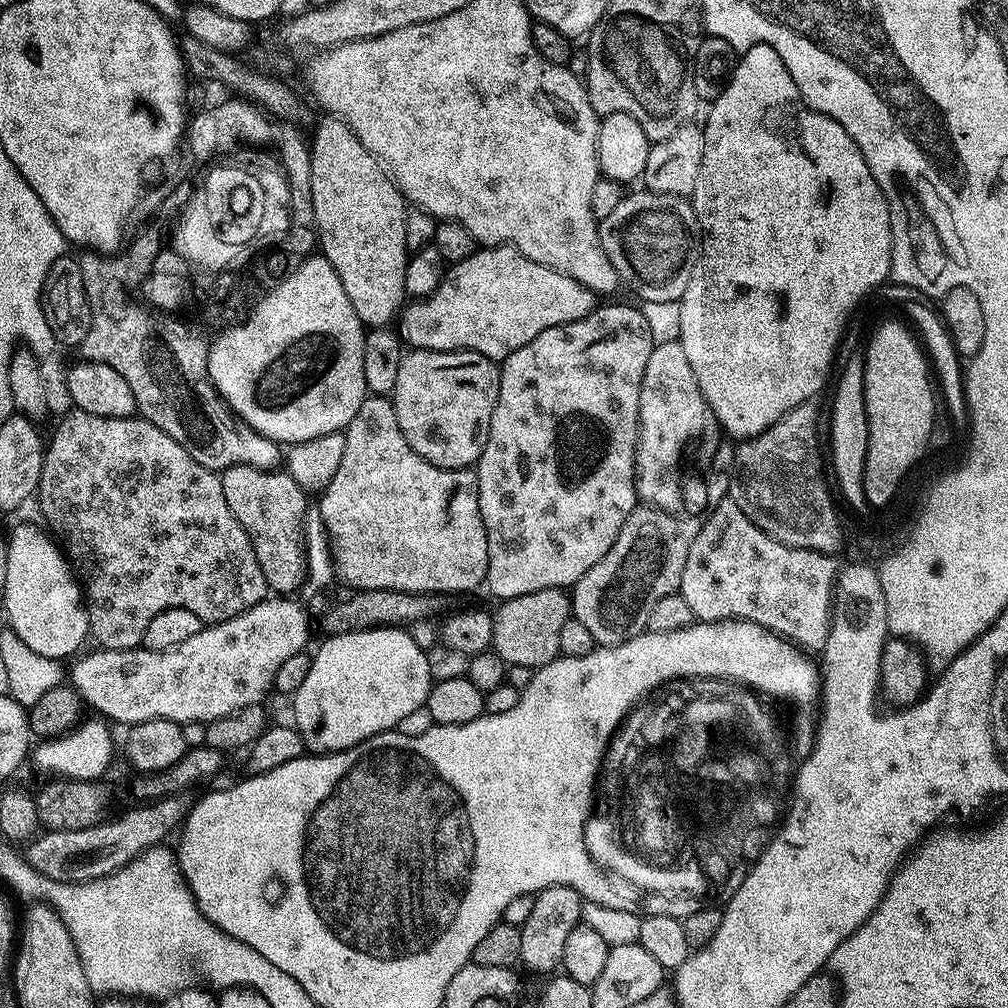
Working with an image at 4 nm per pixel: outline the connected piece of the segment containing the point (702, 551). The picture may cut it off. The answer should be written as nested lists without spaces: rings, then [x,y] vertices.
[[[725,498],[715,505],[716,509],[701,523],[698,538],[686,554],[686,570],[682,570],[680,596],[686,598],[693,617],[697,621],[709,620],[750,620],[771,632],[794,641],[801,649],[823,649],[830,622],[832,621],[832,597],[838,575],[838,564],[827,552],[815,552],[805,548],[791,548],[766,534],[736,503]]]

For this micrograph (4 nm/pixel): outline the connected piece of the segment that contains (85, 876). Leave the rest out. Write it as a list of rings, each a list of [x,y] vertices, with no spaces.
[[[184,789],[182,792],[173,792],[168,796],[159,797],[150,803],[138,806],[122,815],[120,818],[104,821],[94,827],[86,827],[85,830],[62,830],[45,831],[35,837],[29,845],[30,850],[26,852],[27,859],[40,872],[52,877],[55,880],[80,883],[81,880],[92,880],[94,877],[108,876],[122,866],[134,859],[138,853],[144,852],[150,847],[161,845],[170,832],[179,829],[192,812],[196,801],[197,793],[193,789]]]

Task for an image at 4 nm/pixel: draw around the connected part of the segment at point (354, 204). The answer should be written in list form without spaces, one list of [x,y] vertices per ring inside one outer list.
[[[325,115],[323,119],[316,128],[316,137],[310,140],[310,190],[314,202],[318,248],[328,259],[330,266],[334,266],[342,282],[342,290],[346,290],[346,298],[350,298],[350,306],[354,306],[354,314],[358,314],[360,321],[369,329],[382,328],[391,325],[396,311],[398,316],[406,304],[404,283],[410,255],[406,246],[404,221],[406,201],[380,161],[369,154],[362,142],[358,142],[350,126],[346,126],[335,116]]]

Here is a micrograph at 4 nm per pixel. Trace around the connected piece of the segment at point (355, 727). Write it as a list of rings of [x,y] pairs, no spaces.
[[[403,628],[347,632],[324,638],[320,649],[311,653],[310,674],[306,674],[302,686],[298,686],[291,697],[292,712],[296,715],[294,727],[309,753],[344,752],[378,734],[395,730],[402,718],[427,705],[434,683],[428,665],[428,653],[423,647],[420,649],[419,642],[410,633]]]

